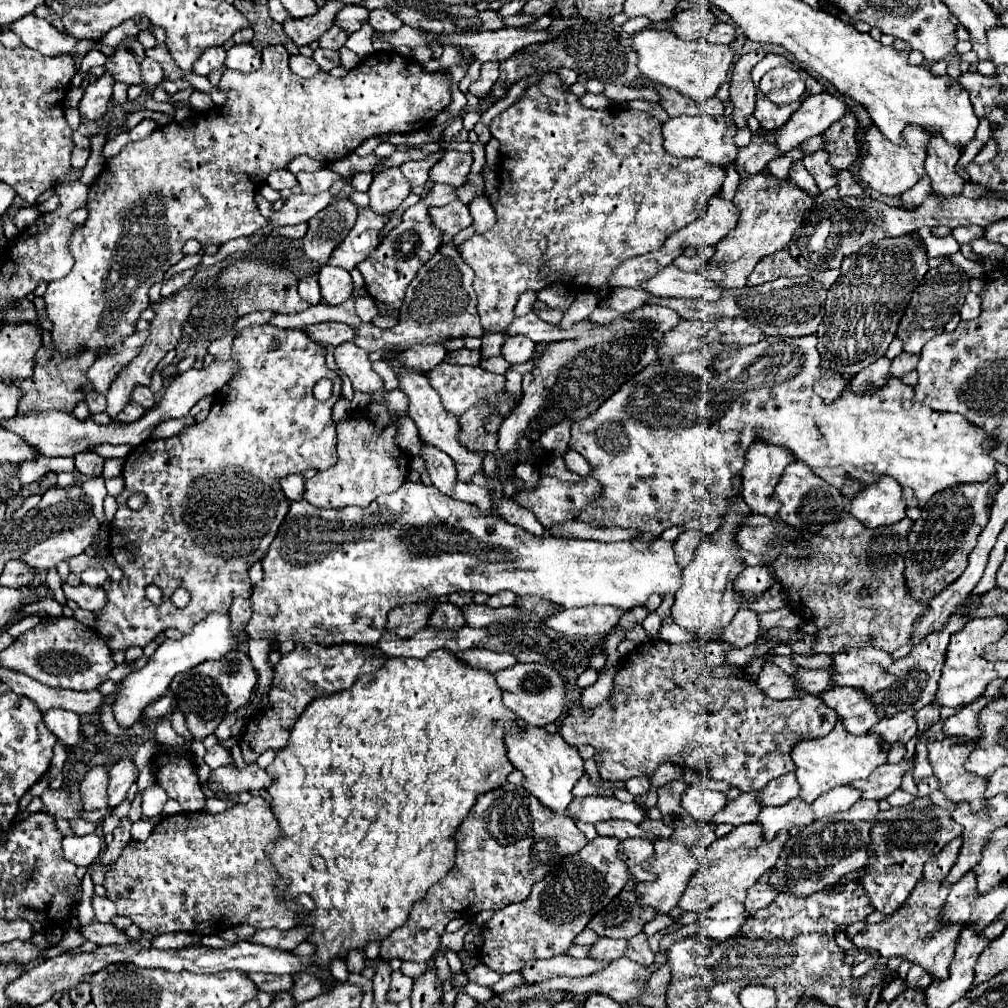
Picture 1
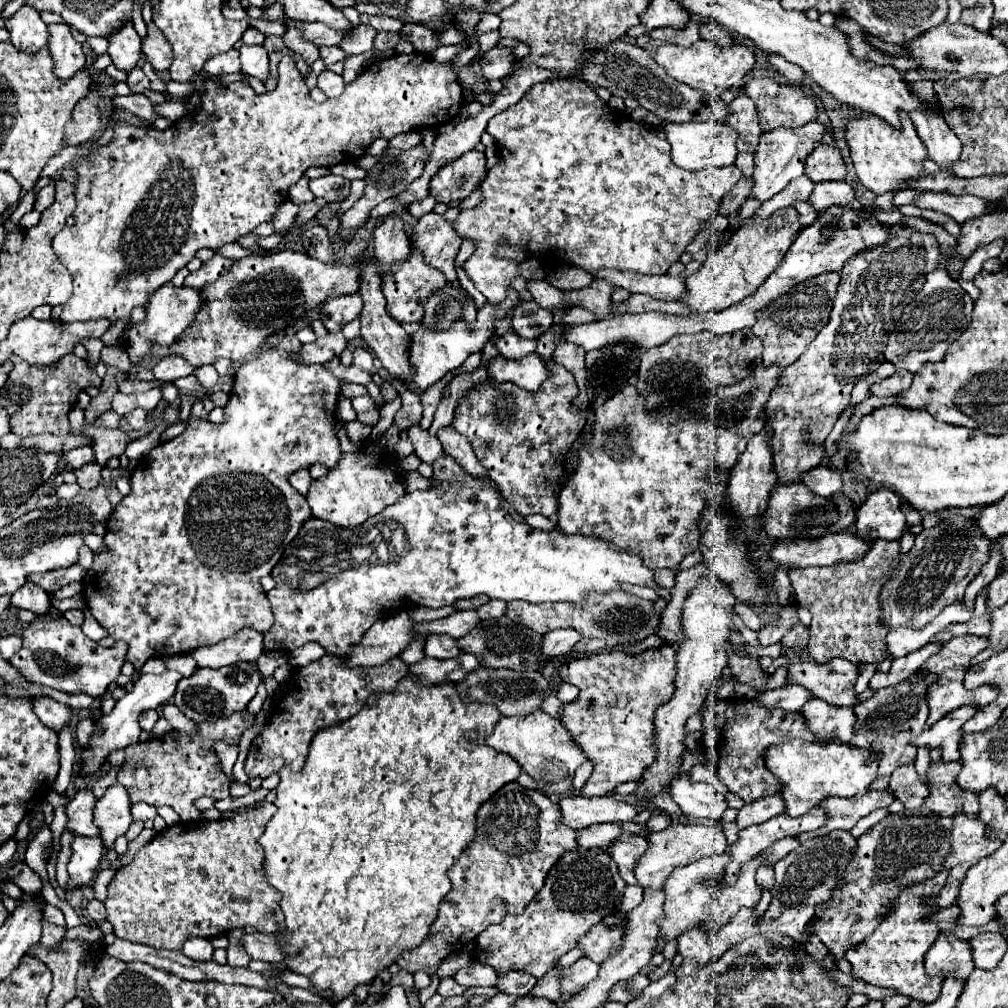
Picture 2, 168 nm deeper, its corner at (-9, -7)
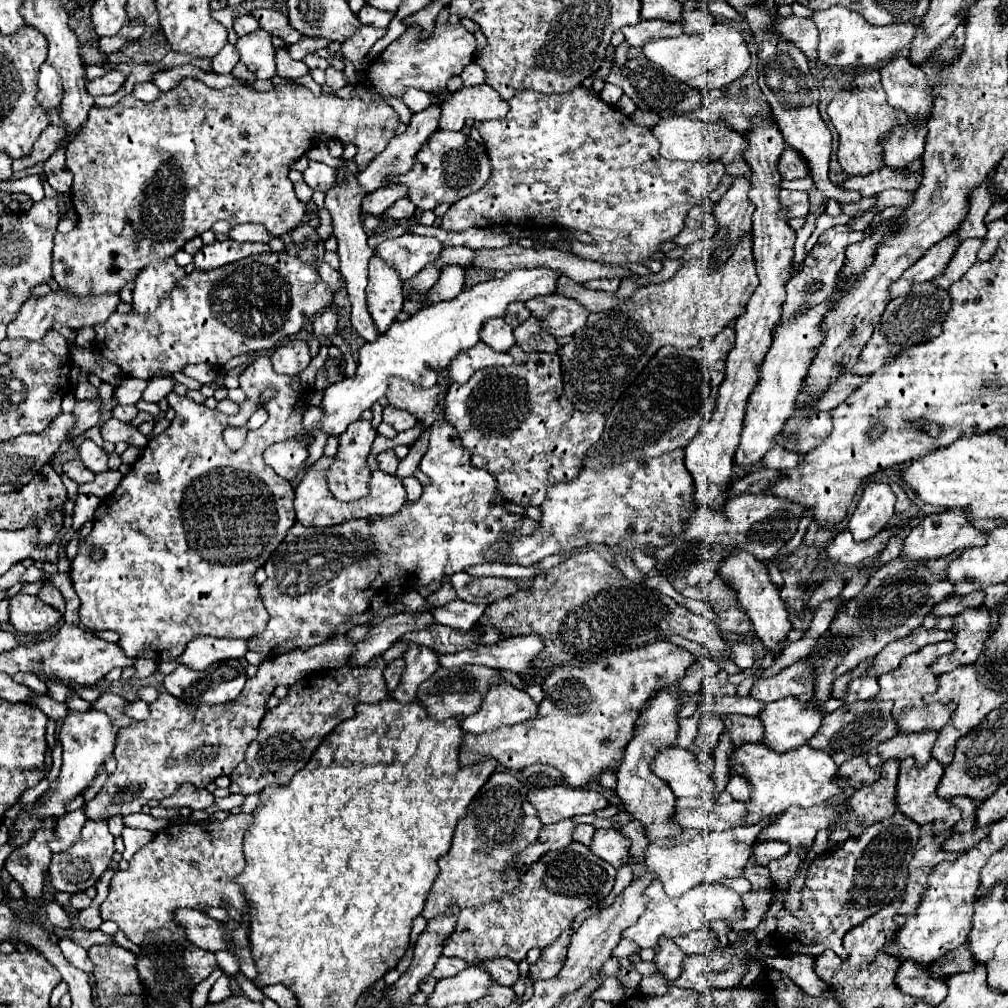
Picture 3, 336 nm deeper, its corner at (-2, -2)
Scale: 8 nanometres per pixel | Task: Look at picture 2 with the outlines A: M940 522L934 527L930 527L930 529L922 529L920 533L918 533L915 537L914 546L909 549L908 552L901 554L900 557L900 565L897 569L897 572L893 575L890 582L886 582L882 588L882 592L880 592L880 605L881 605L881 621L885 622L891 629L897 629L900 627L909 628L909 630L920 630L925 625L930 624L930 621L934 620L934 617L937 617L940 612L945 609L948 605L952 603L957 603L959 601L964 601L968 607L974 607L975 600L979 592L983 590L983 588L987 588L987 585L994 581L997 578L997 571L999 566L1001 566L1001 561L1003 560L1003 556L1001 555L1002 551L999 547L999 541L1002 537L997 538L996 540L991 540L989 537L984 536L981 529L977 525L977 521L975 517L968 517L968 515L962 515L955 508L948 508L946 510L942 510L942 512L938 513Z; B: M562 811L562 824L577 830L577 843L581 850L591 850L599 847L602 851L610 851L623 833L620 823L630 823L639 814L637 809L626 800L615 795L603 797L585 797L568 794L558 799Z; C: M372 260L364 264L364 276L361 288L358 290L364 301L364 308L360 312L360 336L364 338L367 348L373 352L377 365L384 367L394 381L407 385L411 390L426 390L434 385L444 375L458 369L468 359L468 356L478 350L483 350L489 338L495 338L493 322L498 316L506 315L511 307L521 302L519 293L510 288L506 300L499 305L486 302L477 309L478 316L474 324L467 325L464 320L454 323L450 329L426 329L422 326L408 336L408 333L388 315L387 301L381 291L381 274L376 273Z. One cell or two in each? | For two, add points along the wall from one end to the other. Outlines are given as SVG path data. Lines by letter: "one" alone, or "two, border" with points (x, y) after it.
A: two, border (993, 540), (990, 543), (989, 558), (965, 587), (963, 600)
B: two, border (618, 824), (614, 822), (601, 822), (577, 830)
C: two, border (409, 336), (409, 362), (413, 367), (413, 376), (407, 385)

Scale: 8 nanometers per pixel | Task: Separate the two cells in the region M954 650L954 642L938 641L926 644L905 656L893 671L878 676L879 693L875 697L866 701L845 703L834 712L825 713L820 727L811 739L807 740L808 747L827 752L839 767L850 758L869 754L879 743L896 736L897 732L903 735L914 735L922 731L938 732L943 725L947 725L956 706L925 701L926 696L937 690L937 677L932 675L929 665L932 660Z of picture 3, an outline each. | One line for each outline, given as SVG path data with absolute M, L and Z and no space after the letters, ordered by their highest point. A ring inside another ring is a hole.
M938 641L926 644L923 648L902 658L893 671L884 672L878 676L879 693L872 701L892 701L892 719L896 723L897 732L903 735L914 735L922 731L936 731L947 725L955 705L945 705L940 702L928 703L926 696L937 690L937 677L932 675L929 665L932 660L955 650L952 641Z
M859 700L845 703L830 714L825 713L823 721L820 721L820 727L811 739L807 740L807 745L827 752L839 767L850 758L869 754L879 743L893 738L896 733L896 723L892 719L892 701Z

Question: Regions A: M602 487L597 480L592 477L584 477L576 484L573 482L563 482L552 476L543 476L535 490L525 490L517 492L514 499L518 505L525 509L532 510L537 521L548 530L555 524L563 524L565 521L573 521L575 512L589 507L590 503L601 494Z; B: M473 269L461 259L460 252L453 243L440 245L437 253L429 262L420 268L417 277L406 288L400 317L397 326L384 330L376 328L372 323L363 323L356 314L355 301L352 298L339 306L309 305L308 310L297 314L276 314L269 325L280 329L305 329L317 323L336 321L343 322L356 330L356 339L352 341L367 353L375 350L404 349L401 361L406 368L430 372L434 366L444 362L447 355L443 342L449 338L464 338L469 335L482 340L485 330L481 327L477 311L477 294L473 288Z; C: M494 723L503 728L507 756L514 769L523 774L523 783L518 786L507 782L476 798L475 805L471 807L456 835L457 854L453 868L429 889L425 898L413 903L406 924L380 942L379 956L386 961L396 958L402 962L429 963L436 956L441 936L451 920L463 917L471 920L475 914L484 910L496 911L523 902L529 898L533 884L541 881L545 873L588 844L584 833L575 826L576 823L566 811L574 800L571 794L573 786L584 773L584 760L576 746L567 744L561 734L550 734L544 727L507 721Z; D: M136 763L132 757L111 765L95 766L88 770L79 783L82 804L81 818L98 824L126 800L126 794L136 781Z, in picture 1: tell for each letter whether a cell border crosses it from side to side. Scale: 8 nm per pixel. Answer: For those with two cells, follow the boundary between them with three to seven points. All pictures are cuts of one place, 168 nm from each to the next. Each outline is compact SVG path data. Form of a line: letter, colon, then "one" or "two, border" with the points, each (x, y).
A: one
B: two, border (441, 345), (439, 343), (415, 344), (404, 351)
C: two, border (521, 785), (543, 805), (554, 812), (566, 813)
D: two, border (108, 767), (106, 793), (107, 804), (111, 809)

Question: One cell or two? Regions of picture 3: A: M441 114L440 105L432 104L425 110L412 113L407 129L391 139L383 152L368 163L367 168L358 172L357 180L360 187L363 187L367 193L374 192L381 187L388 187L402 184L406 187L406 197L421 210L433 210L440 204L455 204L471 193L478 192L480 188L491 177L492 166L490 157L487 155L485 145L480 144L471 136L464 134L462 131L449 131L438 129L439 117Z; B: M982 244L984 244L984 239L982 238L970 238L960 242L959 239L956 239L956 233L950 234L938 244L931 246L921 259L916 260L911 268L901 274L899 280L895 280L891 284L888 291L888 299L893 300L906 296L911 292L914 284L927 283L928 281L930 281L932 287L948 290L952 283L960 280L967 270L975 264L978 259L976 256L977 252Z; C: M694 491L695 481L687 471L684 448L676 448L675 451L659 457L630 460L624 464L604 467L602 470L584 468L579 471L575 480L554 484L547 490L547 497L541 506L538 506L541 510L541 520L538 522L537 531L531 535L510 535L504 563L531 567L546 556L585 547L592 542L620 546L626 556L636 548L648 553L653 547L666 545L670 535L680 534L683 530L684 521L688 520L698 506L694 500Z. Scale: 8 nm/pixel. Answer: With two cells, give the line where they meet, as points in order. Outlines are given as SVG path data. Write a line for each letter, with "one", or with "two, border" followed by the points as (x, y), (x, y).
A: two, border (437, 128), (414, 154), (412, 166), (399, 174), (391, 174), (382, 183), (383, 186)
B: two, border (960, 242), (943, 269), (929, 280)
C: one

